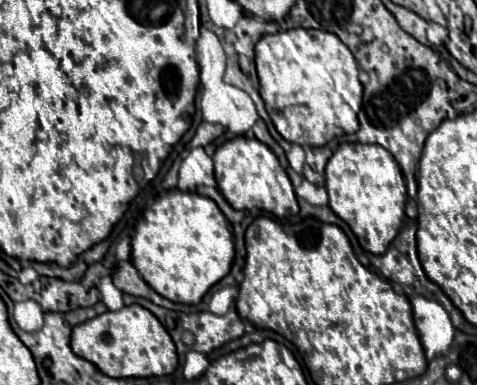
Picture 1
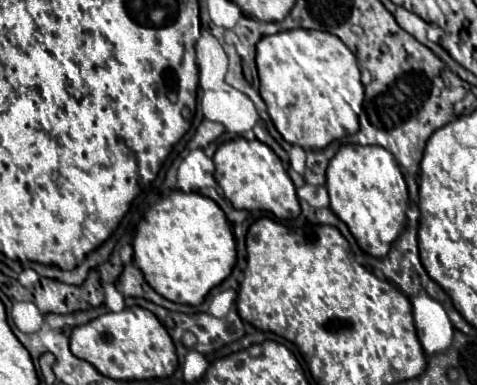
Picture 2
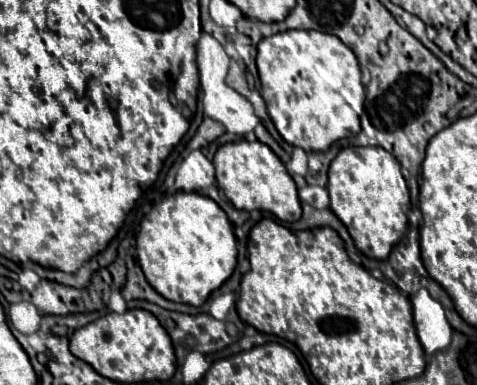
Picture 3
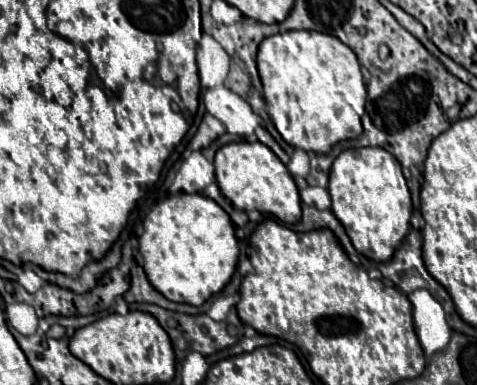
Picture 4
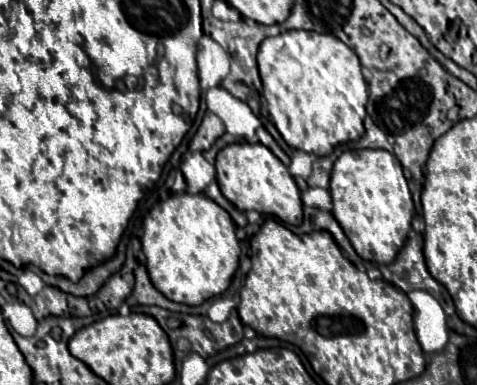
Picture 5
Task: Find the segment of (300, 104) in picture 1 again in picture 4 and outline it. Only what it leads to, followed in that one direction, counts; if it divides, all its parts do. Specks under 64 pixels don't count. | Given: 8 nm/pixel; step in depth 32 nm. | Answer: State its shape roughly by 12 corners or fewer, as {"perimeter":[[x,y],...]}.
{"perimeter":[[288,30],[256,57],[280,136],[326,154],[362,134],[366,86],[332,34]]}

